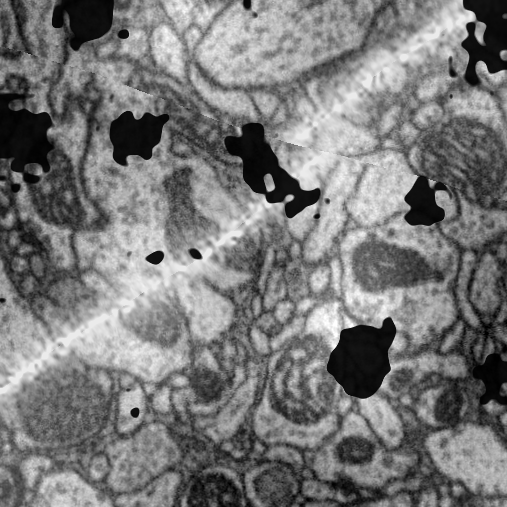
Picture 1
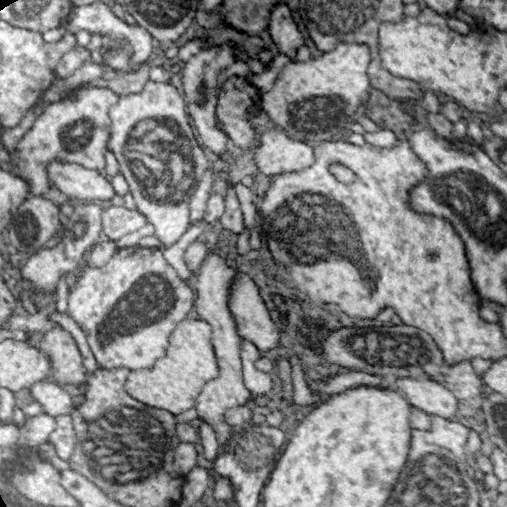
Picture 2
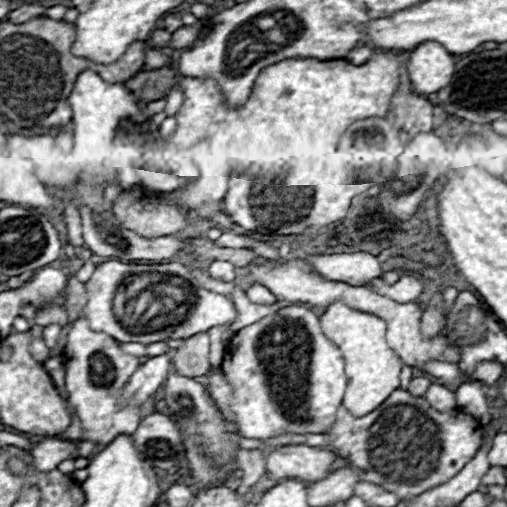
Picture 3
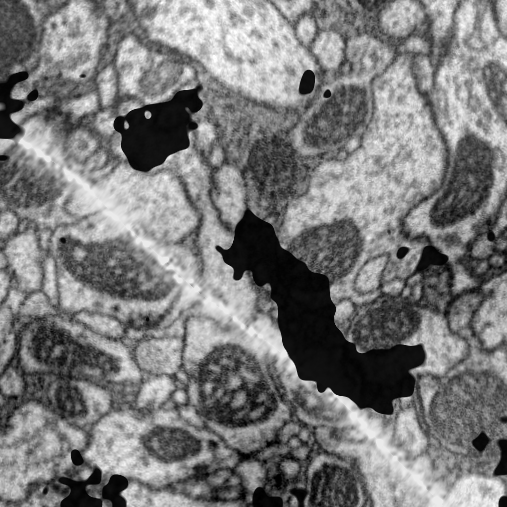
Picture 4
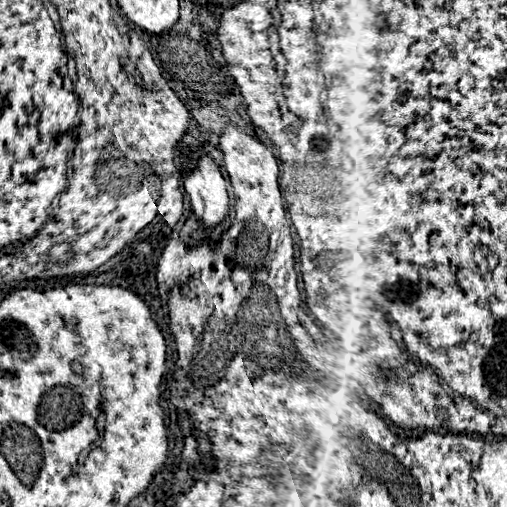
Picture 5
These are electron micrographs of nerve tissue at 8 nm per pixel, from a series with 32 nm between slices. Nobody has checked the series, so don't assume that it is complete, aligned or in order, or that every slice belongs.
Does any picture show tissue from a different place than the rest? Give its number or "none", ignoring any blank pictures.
5

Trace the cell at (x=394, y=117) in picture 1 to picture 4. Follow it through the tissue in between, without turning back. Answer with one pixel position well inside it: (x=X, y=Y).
(x=103, y=120)

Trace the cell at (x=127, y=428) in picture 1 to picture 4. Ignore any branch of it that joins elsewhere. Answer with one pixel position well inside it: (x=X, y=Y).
(x=407, y=430)

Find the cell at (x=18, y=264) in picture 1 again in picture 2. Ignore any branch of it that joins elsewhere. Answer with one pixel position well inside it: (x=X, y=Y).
(x=451, y=111)

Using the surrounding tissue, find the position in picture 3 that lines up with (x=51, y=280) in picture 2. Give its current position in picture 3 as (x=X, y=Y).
(x=218, y=445)

